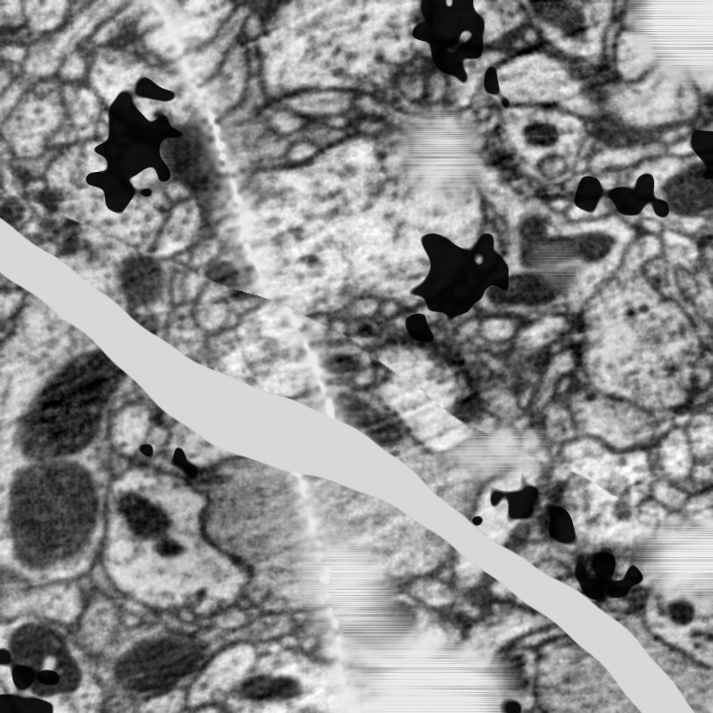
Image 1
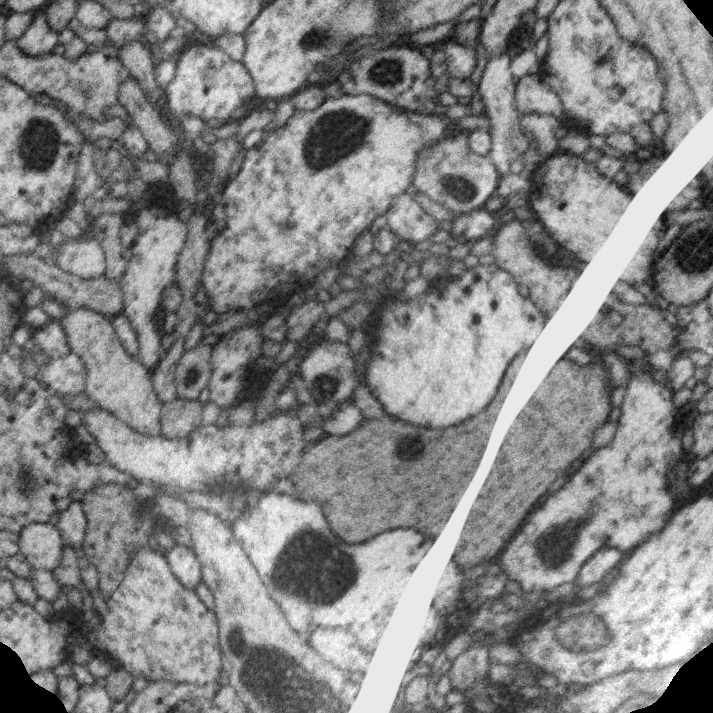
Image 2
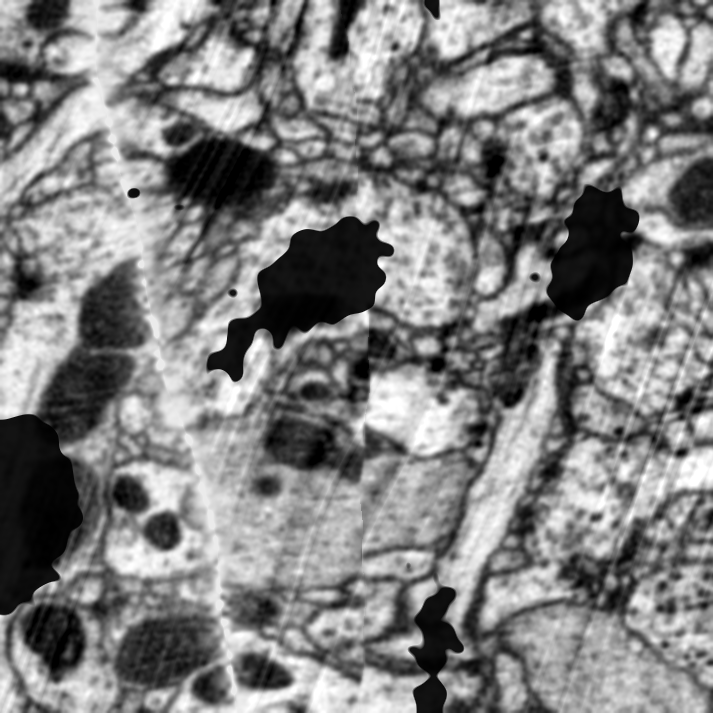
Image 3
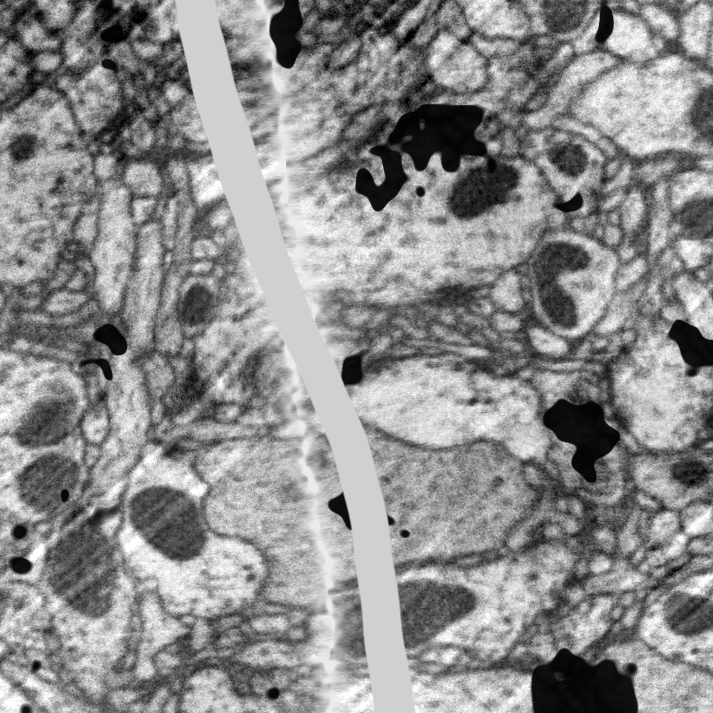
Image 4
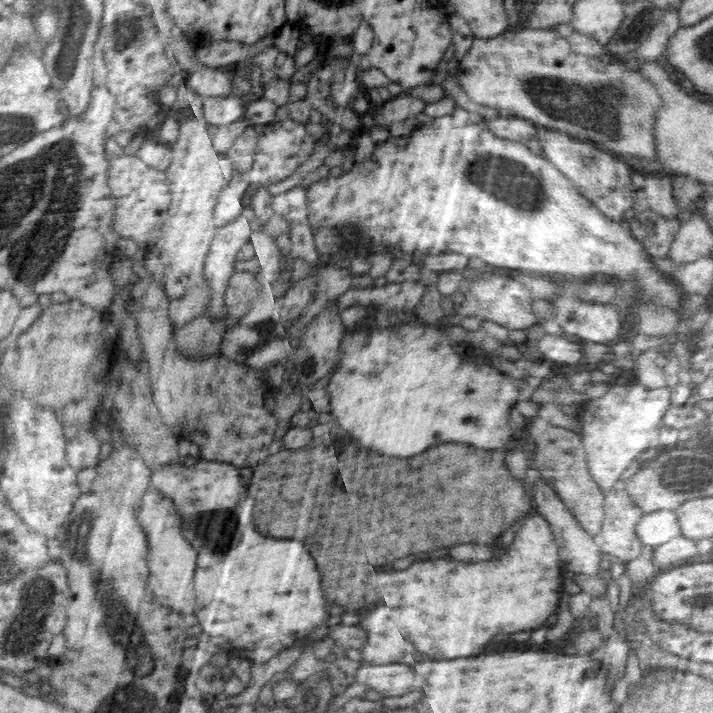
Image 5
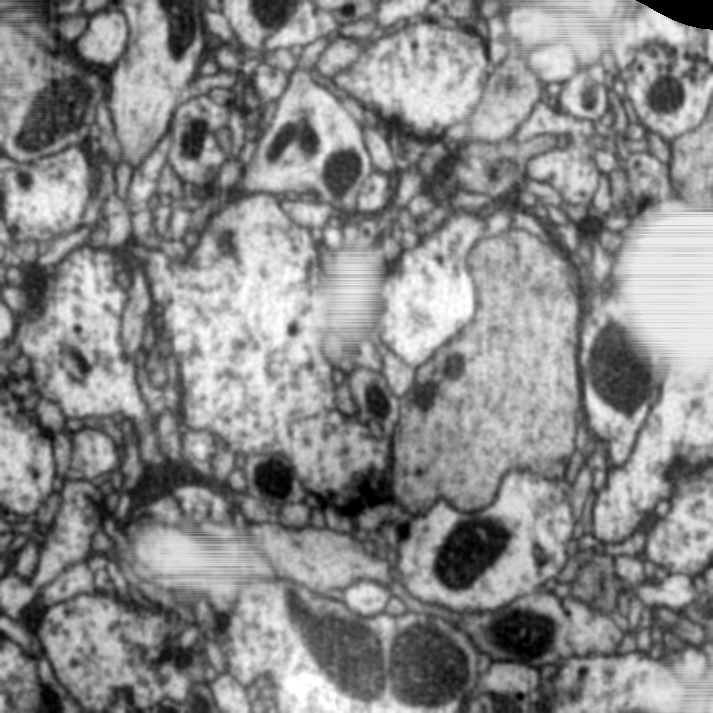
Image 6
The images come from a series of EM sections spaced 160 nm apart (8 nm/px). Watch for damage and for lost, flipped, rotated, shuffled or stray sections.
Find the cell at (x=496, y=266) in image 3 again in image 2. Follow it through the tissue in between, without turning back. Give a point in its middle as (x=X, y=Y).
(x=406, y=219)

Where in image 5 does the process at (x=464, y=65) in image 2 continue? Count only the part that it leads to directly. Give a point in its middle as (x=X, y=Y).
(x=660, y=195)

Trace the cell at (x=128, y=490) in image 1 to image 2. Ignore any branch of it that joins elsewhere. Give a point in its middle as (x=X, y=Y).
(x=384, y=586)

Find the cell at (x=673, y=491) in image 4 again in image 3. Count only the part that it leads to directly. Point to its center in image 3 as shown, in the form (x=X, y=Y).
(x=599, y=415)

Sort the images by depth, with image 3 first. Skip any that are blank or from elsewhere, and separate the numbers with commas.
3, 1, 6, 4, 2, 5

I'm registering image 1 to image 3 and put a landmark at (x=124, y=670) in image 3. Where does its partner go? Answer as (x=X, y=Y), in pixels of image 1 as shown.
(x=115, y=682)

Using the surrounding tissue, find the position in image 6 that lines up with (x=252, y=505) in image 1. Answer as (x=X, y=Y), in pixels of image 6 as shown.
(x=448, y=469)

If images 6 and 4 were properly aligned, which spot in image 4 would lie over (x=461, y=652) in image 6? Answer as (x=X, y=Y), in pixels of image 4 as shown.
(x=63, y=517)

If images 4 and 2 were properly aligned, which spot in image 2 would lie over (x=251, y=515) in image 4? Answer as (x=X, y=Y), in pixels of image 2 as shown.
(x=375, y=512)

